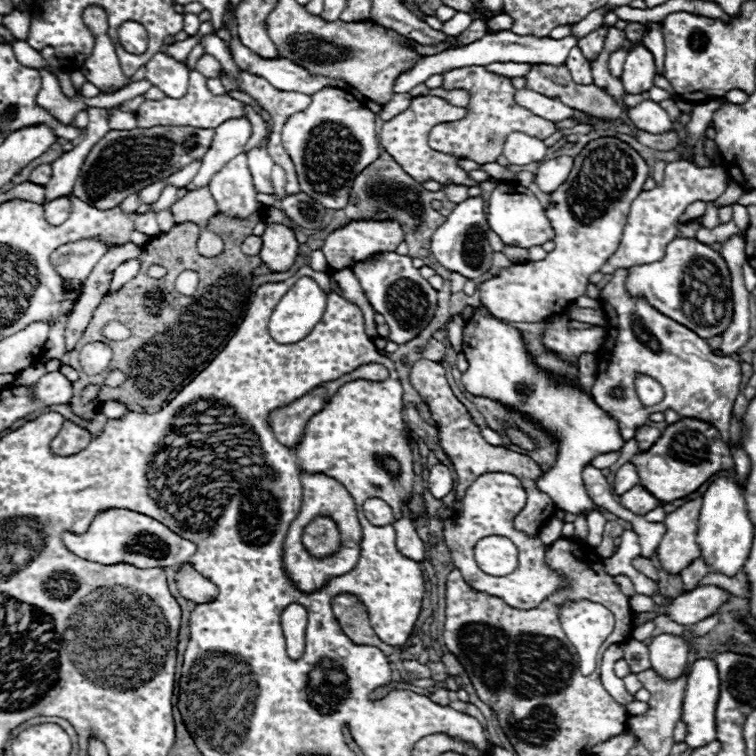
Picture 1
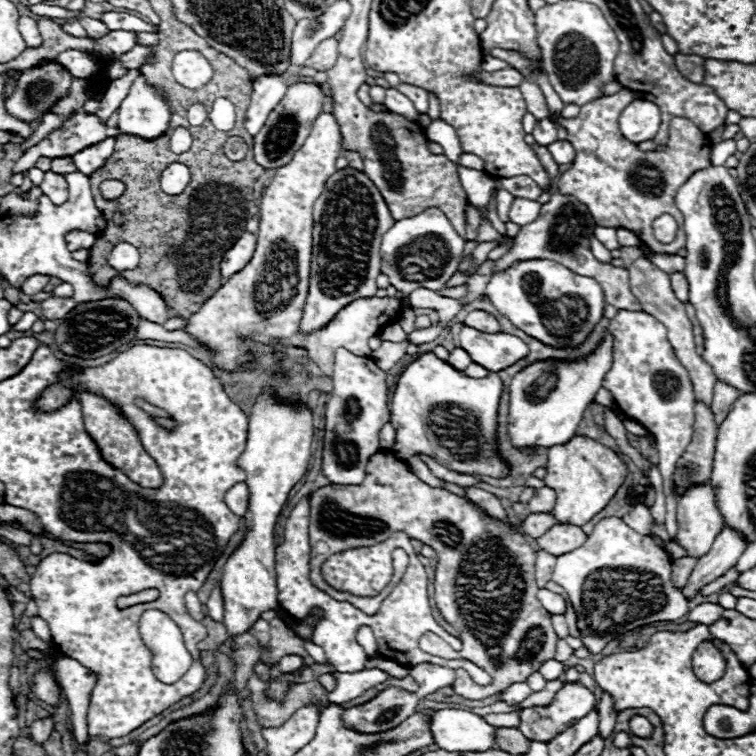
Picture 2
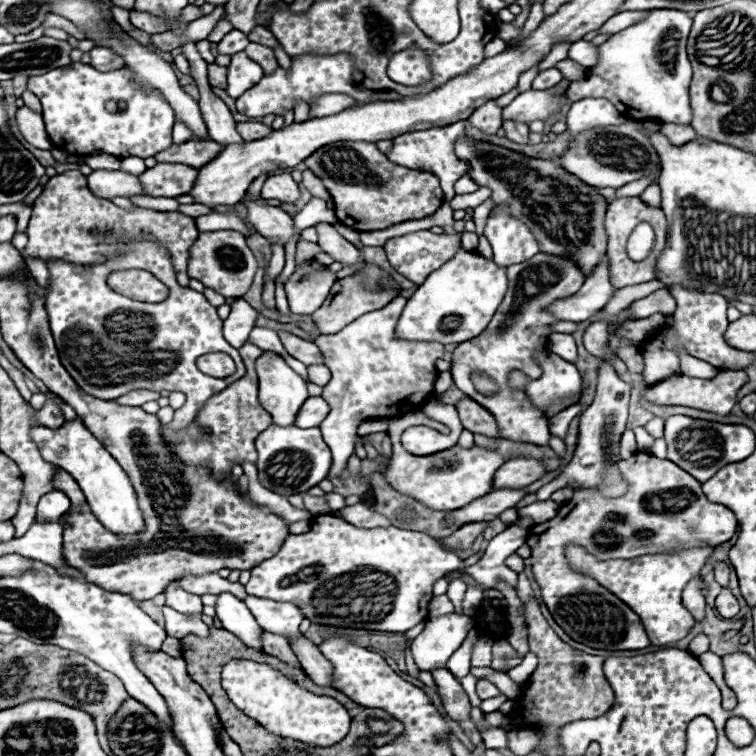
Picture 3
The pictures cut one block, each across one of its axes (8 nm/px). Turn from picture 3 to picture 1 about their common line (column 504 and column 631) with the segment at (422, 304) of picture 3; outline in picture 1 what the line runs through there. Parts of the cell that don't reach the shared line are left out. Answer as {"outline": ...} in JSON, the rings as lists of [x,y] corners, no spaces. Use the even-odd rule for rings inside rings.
{"outline":[[[678,238],[674,242],[668,244],[666,248],[666,256],[654,264],[642,264],[642,266],[636,266],[636,268],[630,268],[630,280],[628,280],[628,288],[630,288],[630,294],[642,294],[646,296],[646,300],[650,300],[650,304],[654,304],[654,308],[658,308],[660,312],[666,312],[666,316],[678,320],[680,324],[686,324],[686,328],[698,332],[698,336],[702,336],[704,340],[712,338],[712,336],[720,336],[732,322],[732,314],[734,314],[734,306],[732,306],[732,292],[730,292],[730,270],[726,266],[726,260],[722,258],[720,252],[712,250],[710,246],[694,240],[694,238]],[[692,280],[698,280],[698,282],[716,282],[722,286],[724,294],[726,296],[726,302],[724,302],[724,316],[718,320],[716,326],[700,326],[696,324],[694,320],[690,320],[684,310],[682,310],[682,304],[684,304],[684,290],[682,290],[682,284],[684,282],[692,282]]]}

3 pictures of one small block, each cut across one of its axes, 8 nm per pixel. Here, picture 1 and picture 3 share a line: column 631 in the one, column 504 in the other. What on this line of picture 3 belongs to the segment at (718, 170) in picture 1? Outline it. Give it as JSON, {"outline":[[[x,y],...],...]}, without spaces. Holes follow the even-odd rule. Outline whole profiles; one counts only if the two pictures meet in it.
{"outline":[[[498,208],[488,216],[484,236],[492,244],[494,262],[504,268],[520,264],[540,252],[532,232],[520,220],[512,218],[506,208]]]}

